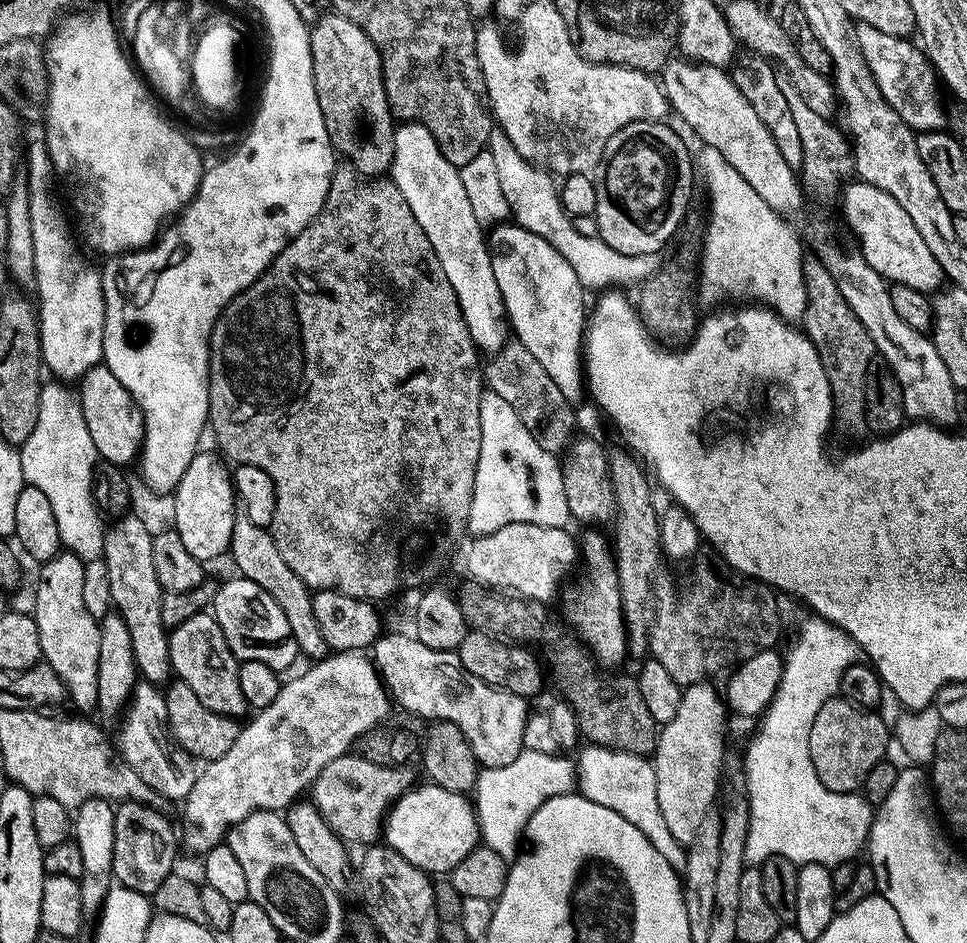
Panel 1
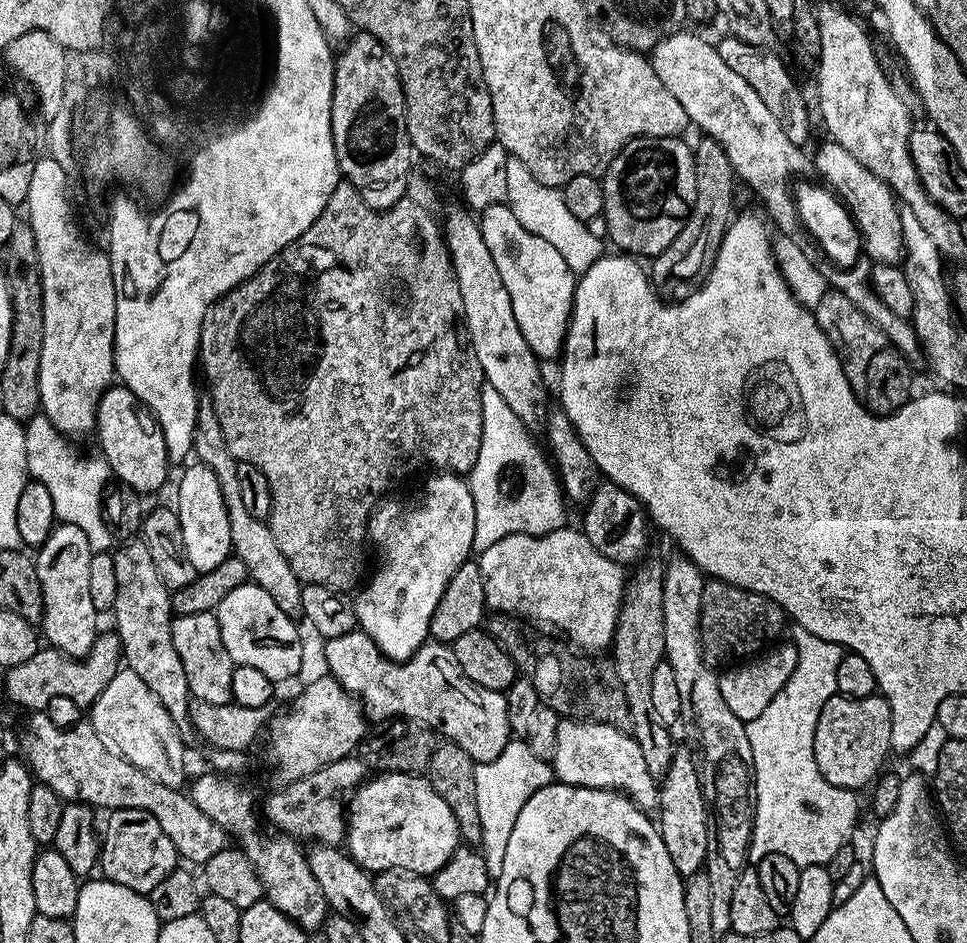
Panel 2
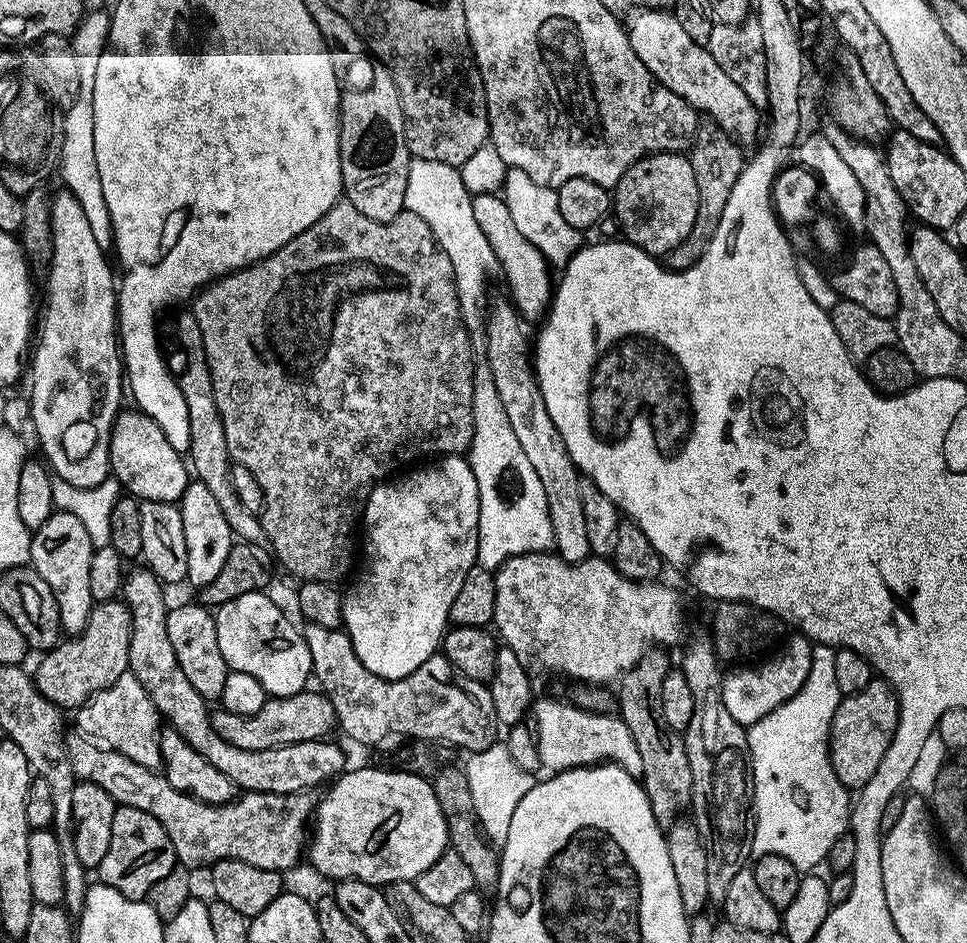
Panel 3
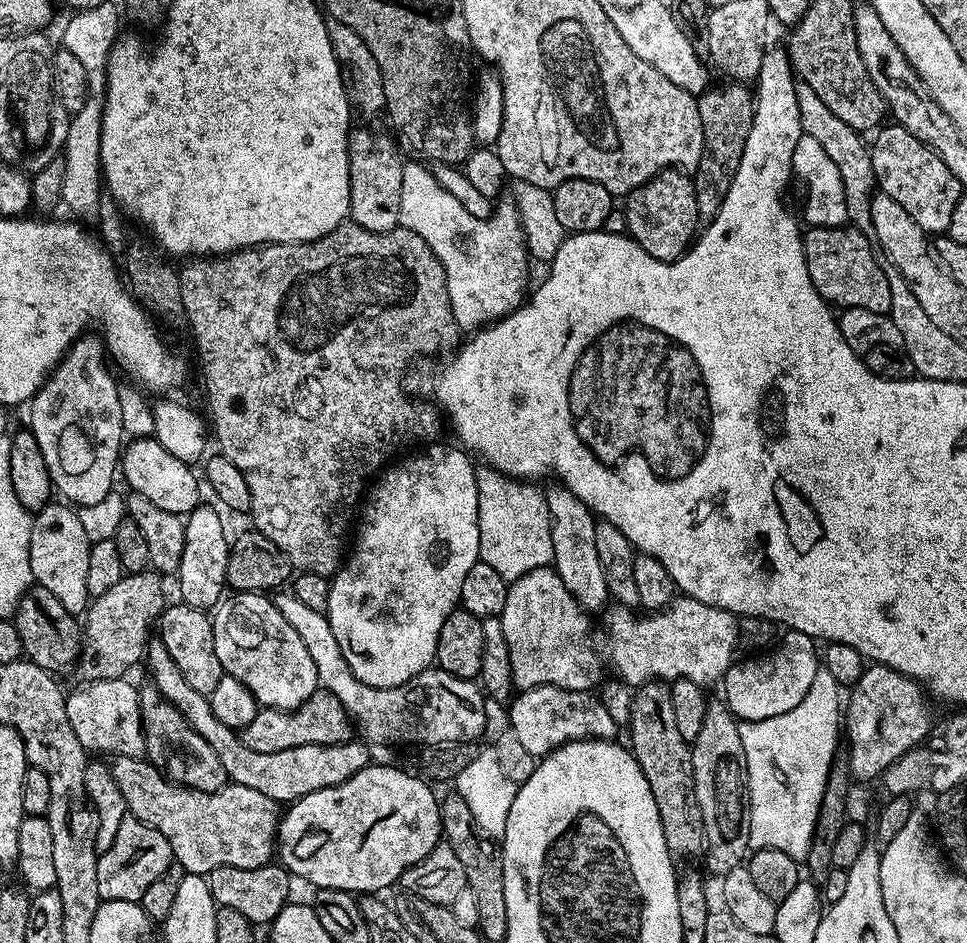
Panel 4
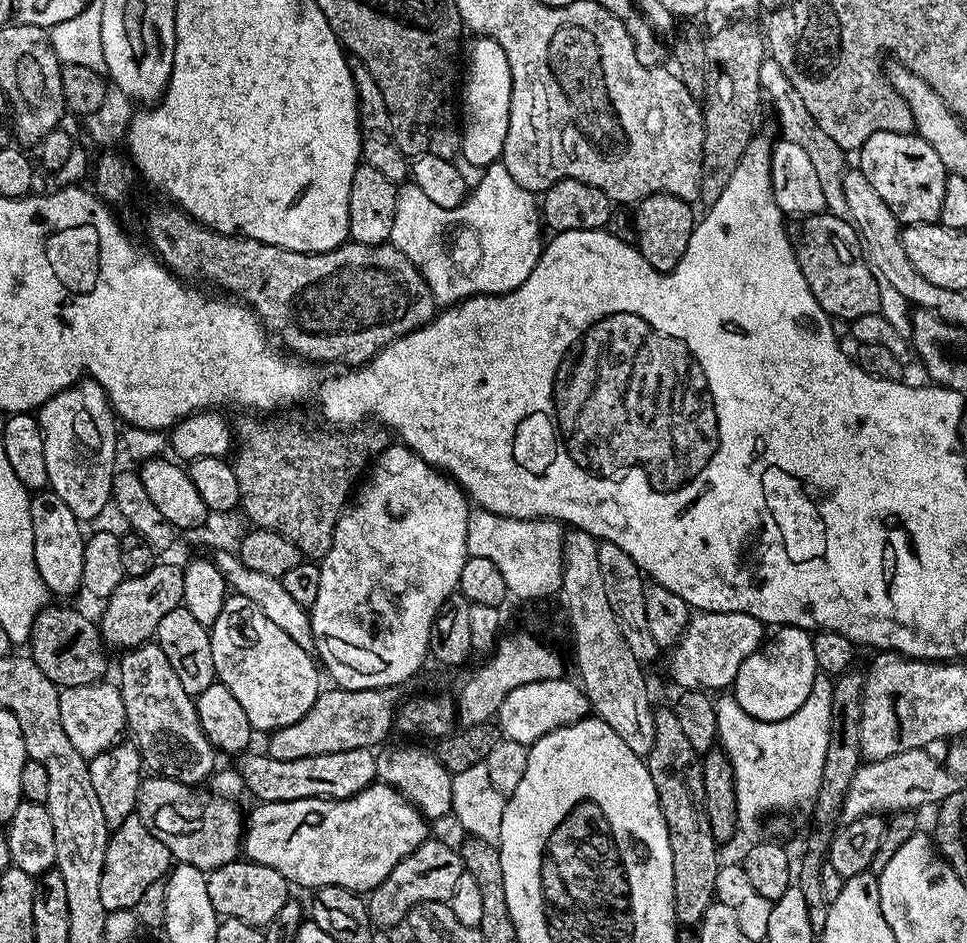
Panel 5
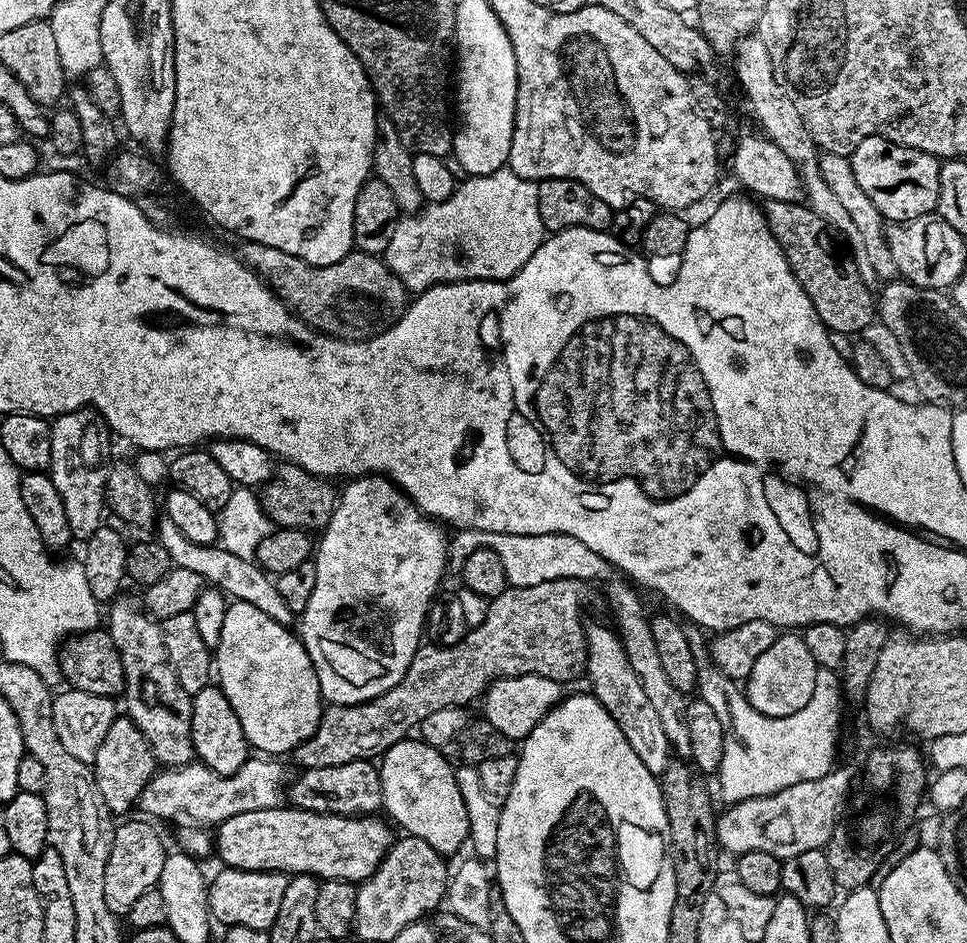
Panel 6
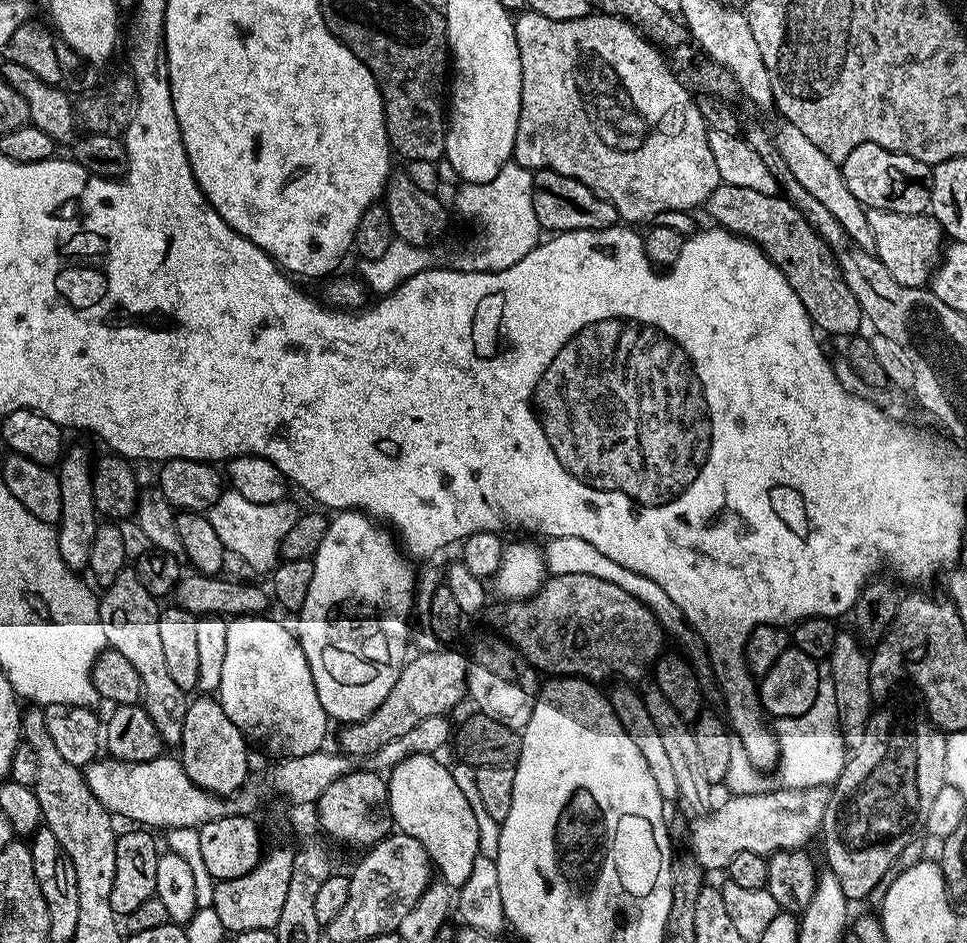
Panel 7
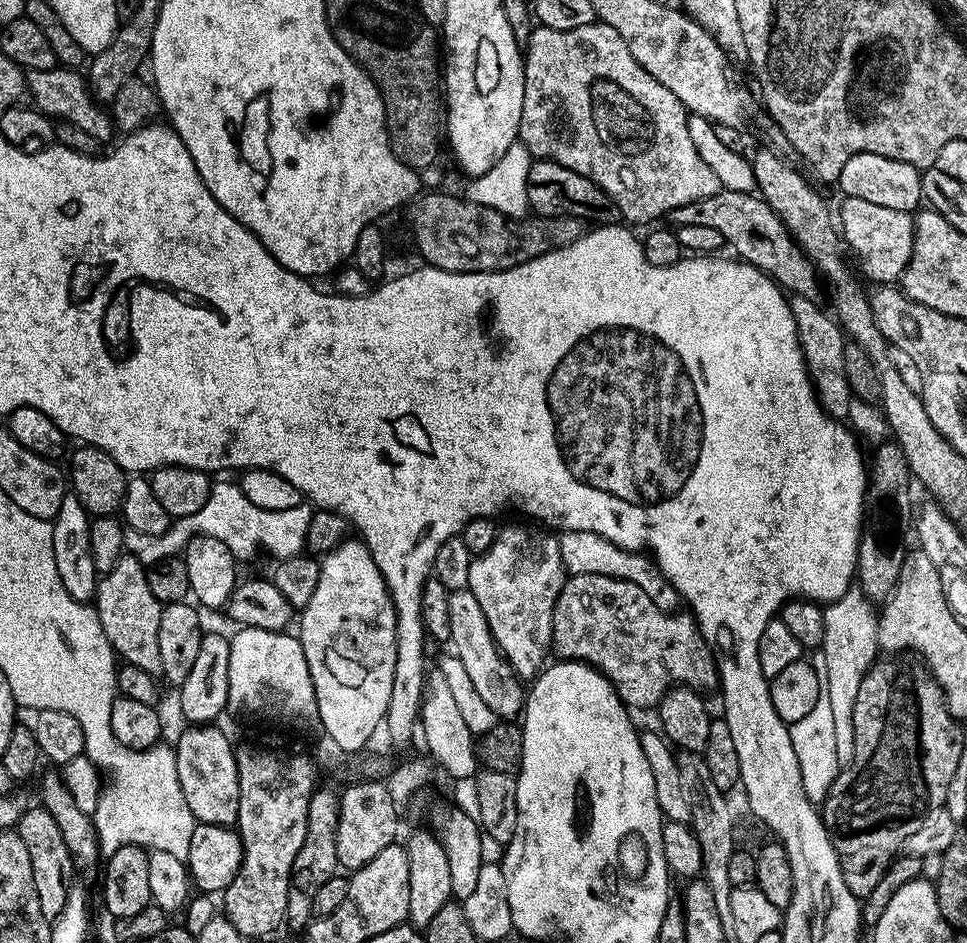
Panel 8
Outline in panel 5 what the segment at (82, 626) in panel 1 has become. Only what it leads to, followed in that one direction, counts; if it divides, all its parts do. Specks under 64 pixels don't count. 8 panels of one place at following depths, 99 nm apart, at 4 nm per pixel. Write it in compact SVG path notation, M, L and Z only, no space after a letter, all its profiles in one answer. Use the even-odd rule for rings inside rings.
M40 490L30 499L30 522L34 526L34 562L38 566L38 574L42 574L42 582L46 582L49 593L56 596L72 596L82 588L82 554L84 553L85 533L80 533L81 521L77 520L74 510L58 498L51 490Z

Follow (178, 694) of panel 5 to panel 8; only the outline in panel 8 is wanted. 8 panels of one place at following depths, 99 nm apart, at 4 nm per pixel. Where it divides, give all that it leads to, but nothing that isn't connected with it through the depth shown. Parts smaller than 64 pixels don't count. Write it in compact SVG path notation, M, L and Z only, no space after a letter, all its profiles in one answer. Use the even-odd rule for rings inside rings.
M125 554L110 571L99 577L94 607L117 657L124 664L133 664L153 674L159 673L162 657L158 655L158 622L162 605L154 594L150 594L148 573L138 558Z

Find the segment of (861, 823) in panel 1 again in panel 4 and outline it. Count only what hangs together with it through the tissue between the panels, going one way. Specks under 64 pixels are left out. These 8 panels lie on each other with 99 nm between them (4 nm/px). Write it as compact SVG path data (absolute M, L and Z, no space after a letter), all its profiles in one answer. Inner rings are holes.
M817 667L814 682L806 690L806 698L786 714L765 720L746 720L740 724L742 750L746 750L748 763L748 809L750 810L749 849L773 848L782 850L790 858L803 861L812 845L812 836L820 822L824 795L828 789L828 776L832 761L838 755L836 739L842 736L842 685L834 682L830 670Z

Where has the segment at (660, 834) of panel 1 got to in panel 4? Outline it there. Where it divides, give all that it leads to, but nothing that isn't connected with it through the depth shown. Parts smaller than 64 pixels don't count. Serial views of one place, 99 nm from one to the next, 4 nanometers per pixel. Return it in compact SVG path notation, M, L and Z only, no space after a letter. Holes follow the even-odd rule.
M538 686L523 689L519 695L510 704L510 731L537 758L547 756L570 740L612 740L615 732L618 732L614 718L610 718L606 706L602 706L599 695L592 692L562 690L558 686Z

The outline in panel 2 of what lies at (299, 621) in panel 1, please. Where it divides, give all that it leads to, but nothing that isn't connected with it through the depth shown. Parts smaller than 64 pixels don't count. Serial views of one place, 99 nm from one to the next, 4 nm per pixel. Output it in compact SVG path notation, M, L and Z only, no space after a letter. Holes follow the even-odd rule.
M211 396L199 397L194 422L194 442L192 451L199 463L205 464L218 478L218 486L222 490L222 502L226 506L226 518L230 518L230 542L232 551L242 562L246 562L246 570L251 583L262 586L274 602L278 602L278 610L293 618L301 615L302 585L294 570L290 570L290 562L282 558L282 550L278 550L278 542L274 542L274 534L268 529L265 521L254 518L254 514L246 511L238 482L238 462L230 454L230 446L226 446L226 438L222 435L222 426L212 405Z

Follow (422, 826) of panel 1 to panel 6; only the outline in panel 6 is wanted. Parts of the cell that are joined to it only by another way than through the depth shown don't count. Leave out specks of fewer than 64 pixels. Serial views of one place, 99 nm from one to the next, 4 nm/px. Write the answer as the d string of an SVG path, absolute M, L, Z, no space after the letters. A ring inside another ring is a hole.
M295 806L270 810L250 810L250 814L234 814L218 825L214 832L214 852L221 865L241 868L243 872L282 872L315 876L320 880L363 882L376 873L376 867L394 843L389 821L379 815L335 816L333 812L311 812Z

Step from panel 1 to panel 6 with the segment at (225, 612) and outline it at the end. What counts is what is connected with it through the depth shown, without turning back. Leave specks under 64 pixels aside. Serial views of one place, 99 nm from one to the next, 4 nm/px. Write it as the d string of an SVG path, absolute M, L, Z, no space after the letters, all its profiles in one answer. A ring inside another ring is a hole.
M250 602L229 603L222 638L214 650L214 676L242 722L242 734L257 753L272 758L290 754L320 725L320 683L304 643L291 627L274 622Z

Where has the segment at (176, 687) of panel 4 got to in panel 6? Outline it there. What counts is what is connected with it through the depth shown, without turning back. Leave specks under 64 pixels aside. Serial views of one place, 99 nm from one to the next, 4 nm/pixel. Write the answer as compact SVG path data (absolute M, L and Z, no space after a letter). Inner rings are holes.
M372 760L342 762L342 766L318 766L299 773L296 785L291 785L290 800L295 807L311 812L333 812L335 816L370 816L381 811L382 782L379 767Z

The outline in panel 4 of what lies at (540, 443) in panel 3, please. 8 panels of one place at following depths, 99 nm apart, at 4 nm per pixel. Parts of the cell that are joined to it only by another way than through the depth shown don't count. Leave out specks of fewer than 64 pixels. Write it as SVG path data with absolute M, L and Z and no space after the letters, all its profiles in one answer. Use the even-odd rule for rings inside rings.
M556 487L547 489L546 492L550 510L550 534L554 538L552 564L562 582L566 582L566 590L570 590L570 594L580 603L580 607L589 614L595 614L596 611L599 613L609 603L610 597L606 578L602 578L602 565L598 562L598 550L594 539L597 517L569 488Z

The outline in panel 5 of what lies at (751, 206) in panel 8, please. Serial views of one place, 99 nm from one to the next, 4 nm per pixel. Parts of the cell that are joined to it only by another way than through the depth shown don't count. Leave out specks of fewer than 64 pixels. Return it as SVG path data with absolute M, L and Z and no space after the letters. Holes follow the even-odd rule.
M827 210L797 219L795 223L796 229L791 229L790 232L792 249L798 258L802 278L806 278L806 286L810 286L810 294L814 294L818 306L822 306L822 310L837 321L845 320L845 322L879 312L881 281L866 255L866 249L855 224L844 216L834 216Z

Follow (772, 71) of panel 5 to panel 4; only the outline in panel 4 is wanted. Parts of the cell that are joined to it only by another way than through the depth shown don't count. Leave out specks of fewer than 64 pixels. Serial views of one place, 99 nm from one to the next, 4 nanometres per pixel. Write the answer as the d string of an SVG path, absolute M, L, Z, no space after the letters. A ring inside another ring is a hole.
M802 82L797 83L796 93L798 94L798 114L802 118L804 127L803 135L816 139L822 146L822 150L826 150L826 154L830 154L834 166L838 166L838 174L842 174L849 221L861 232L871 233L872 198L878 185L872 165L872 153L866 140L864 144L865 137L850 126L846 126L846 122L842 122L842 118L835 117L827 109L826 102L822 102L822 98L818 98L818 94L814 94L814 90L810 90L810 86L806 86Z

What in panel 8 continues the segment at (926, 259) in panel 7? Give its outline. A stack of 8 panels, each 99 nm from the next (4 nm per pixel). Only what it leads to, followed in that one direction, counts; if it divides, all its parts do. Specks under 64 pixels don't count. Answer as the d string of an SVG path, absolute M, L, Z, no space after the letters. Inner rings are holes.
M844 196L841 201L838 228L847 251L856 255L861 270L874 280L872 282L875 285L895 285L904 275L914 250L916 221L913 213L889 210L886 206L877 206L875 202L866 202L853 196Z

